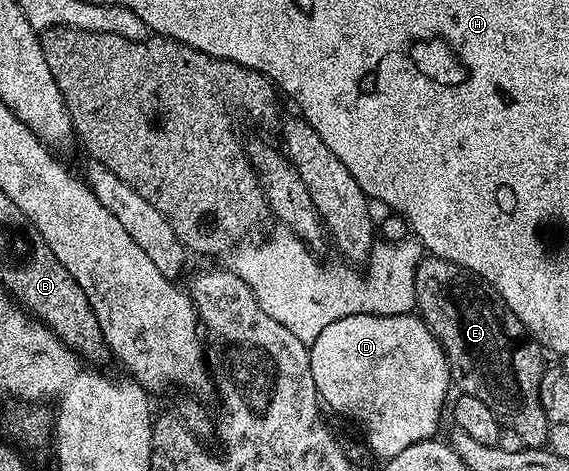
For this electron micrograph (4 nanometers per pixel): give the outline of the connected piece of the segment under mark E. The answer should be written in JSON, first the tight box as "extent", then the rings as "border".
{"extent":[415,255,551,448],"border":[[[424,255],[417,266],[415,279],[415,302],[418,315],[427,323],[427,328],[443,347],[447,365],[451,371],[452,385],[462,395],[481,398],[489,410],[499,419],[502,427],[513,430],[521,438],[523,445],[529,448],[541,448],[548,443],[551,425],[545,418],[545,410],[541,410],[539,383],[545,367],[544,349],[531,339],[523,323],[507,308],[507,303],[480,280],[473,272],[468,272],[462,264],[454,264],[439,256]]]}

